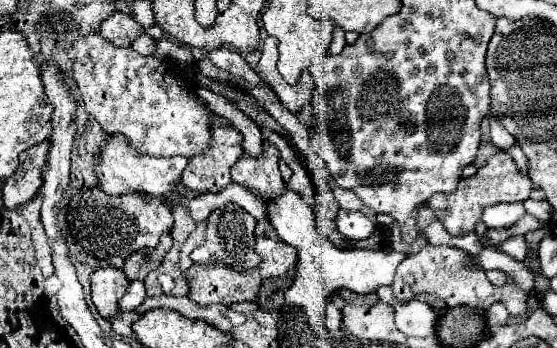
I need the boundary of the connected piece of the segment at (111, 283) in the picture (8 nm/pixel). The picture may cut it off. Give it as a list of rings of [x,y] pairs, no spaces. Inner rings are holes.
[[[105,266],[97,268],[91,274],[91,300],[97,306],[99,314],[107,320],[123,312],[119,308],[119,300],[125,296],[127,288],[129,278],[125,276],[125,272],[121,272],[121,268]]]

